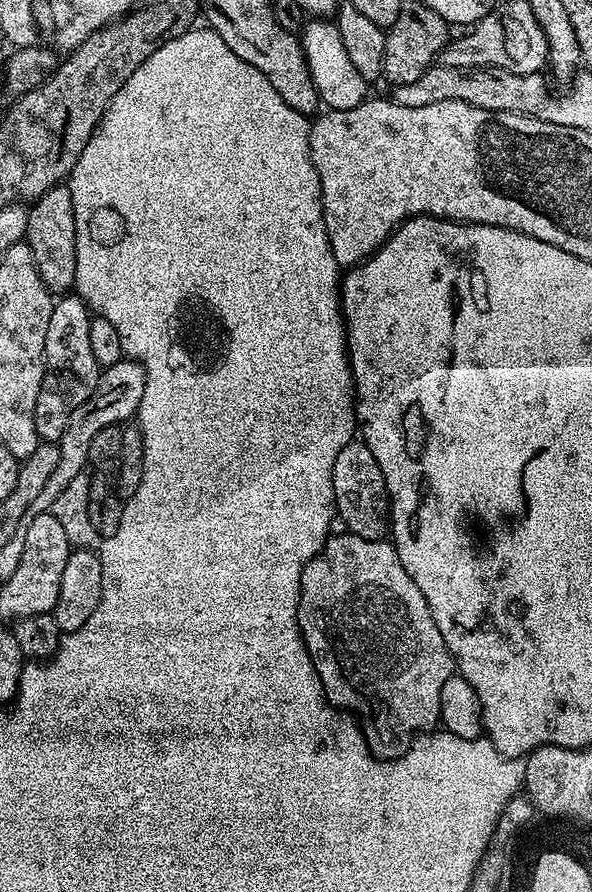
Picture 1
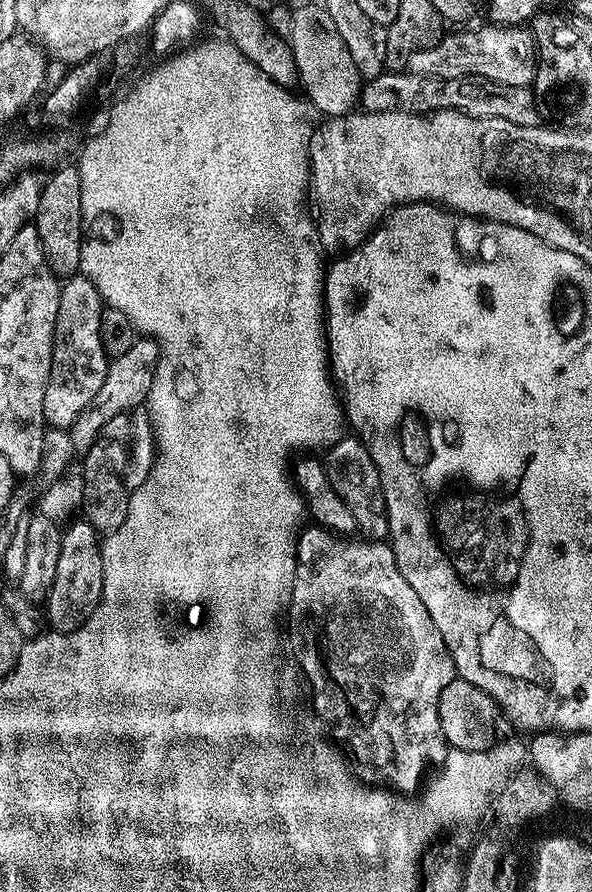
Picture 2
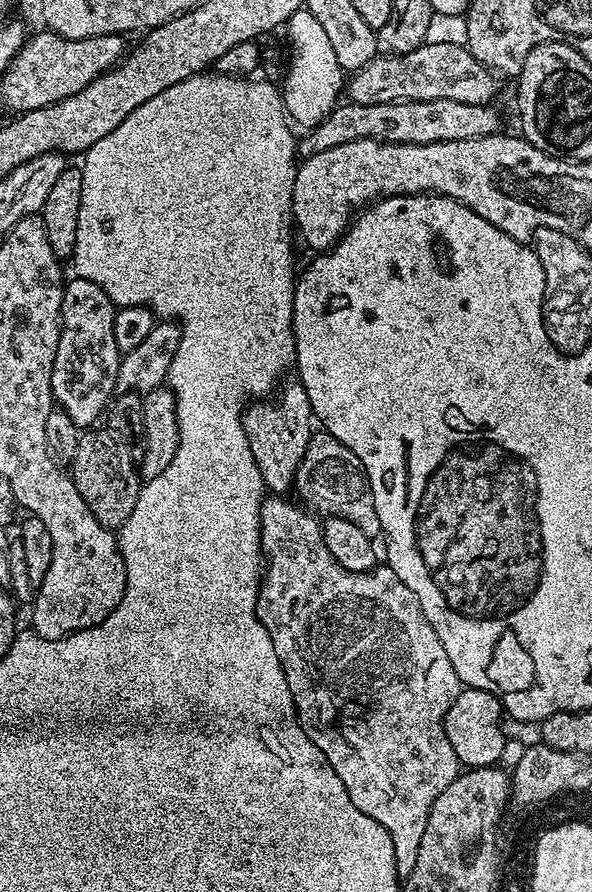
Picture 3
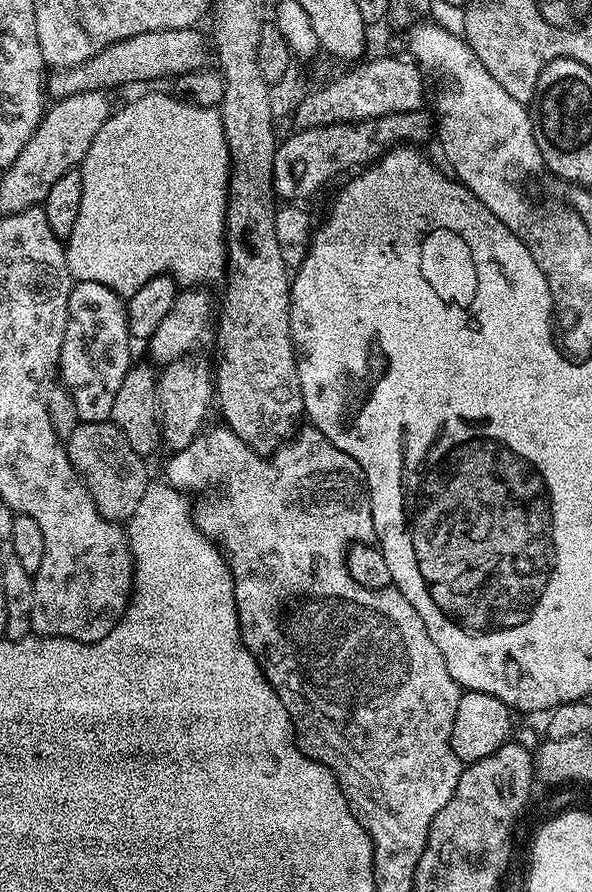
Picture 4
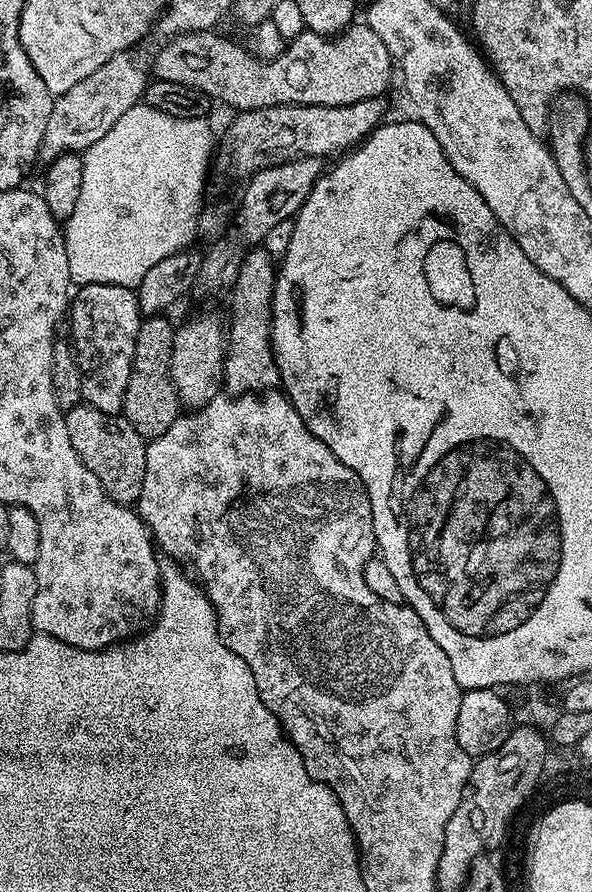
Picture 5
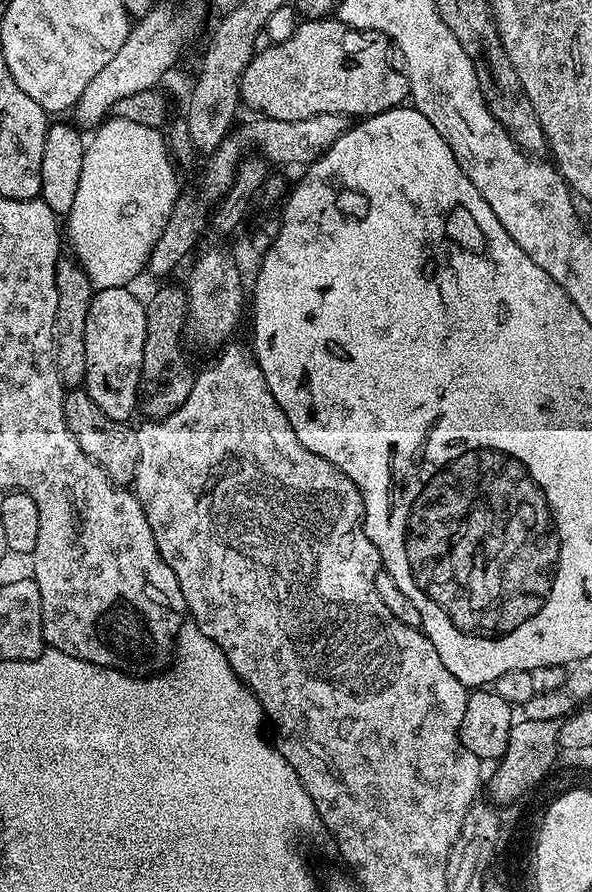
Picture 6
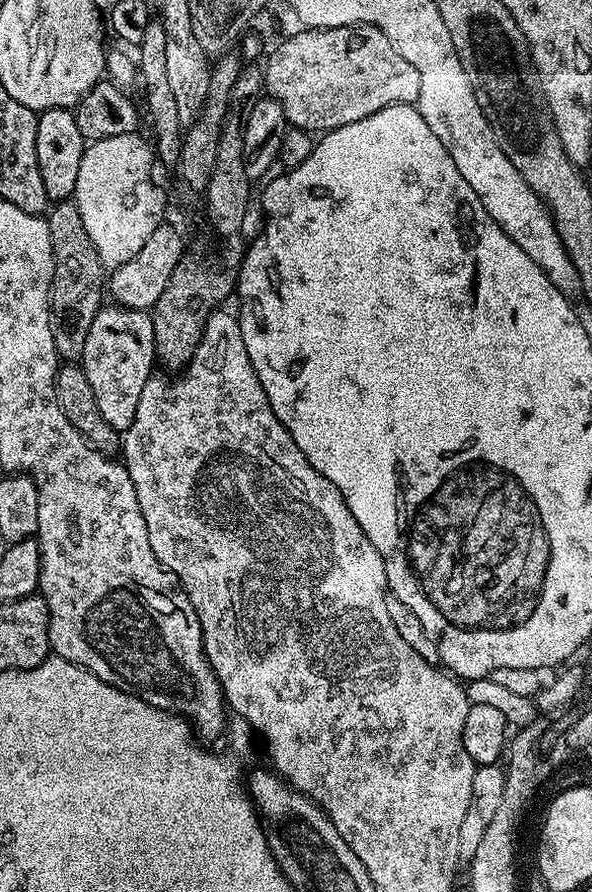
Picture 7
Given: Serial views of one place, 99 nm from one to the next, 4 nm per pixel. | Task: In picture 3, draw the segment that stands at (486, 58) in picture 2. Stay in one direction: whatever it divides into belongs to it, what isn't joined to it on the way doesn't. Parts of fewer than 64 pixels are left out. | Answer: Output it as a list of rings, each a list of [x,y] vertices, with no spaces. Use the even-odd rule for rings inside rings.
[[[425,42],[418,50],[401,56],[377,54],[366,66],[351,73],[346,96],[353,104],[393,104],[395,100],[457,100],[467,104],[491,105],[496,80],[489,68],[463,43]]]

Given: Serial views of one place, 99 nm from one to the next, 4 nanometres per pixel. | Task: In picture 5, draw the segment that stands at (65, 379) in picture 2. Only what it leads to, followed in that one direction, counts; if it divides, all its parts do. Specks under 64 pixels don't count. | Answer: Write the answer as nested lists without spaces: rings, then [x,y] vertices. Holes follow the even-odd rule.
[[[81,284],[75,289],[70,300],[70,320],[72,316],[72,348],[82,370],[83,403],[94,406],[106,414],[117,414],[124,407],[126,382],[130,382],[130,370],[134,362],[134,342],[140,329],[140,307],[136,305],[133,289],[113,284]]]

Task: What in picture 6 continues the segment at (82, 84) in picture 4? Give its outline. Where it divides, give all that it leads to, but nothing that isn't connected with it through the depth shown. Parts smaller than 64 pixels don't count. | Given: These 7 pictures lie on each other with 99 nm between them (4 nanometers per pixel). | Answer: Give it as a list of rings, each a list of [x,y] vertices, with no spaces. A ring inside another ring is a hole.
[[[308,18],[303,22],[297,23],[294,34],[290,34],[290,38],[286,38],[286,42],[278,42],[257,52],[252,57],[250,63],[246,66],[244,76],[240,80],[240,98],[245,105],[249,104],[253,108],[253,113],[259,114],[261,117],[269,120],[285,120],[286,122],[294,122],[302,118],[314,118],[314,114],[338,114],[349,118],[363,118],[365,116],[373,116],[379,112],[385,112],[391,108],[401,107],[409,99],[408,94],[408,78],[403,71],[392,69],[392,60],[388,57],[388,48],[390,52],[390,41],[388,37],[381,32],[366,32],[358,28],[349,28],[343,24],[339,18]]]

